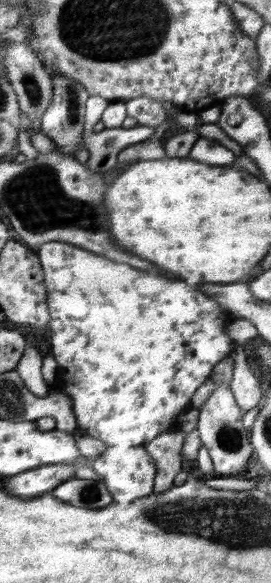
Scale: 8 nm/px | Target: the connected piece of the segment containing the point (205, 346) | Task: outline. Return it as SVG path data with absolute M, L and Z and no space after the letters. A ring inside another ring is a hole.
M54 241L42 244L40 249L48 290L52 354L60 370L57 381L71 398L77 425L108 448L144 447L174 426L196 388L232 351L234 344L226 336L225 310L209 293L204 296L186 282L168 282L162 292L148 294L146 272L116 264L77 245Z

